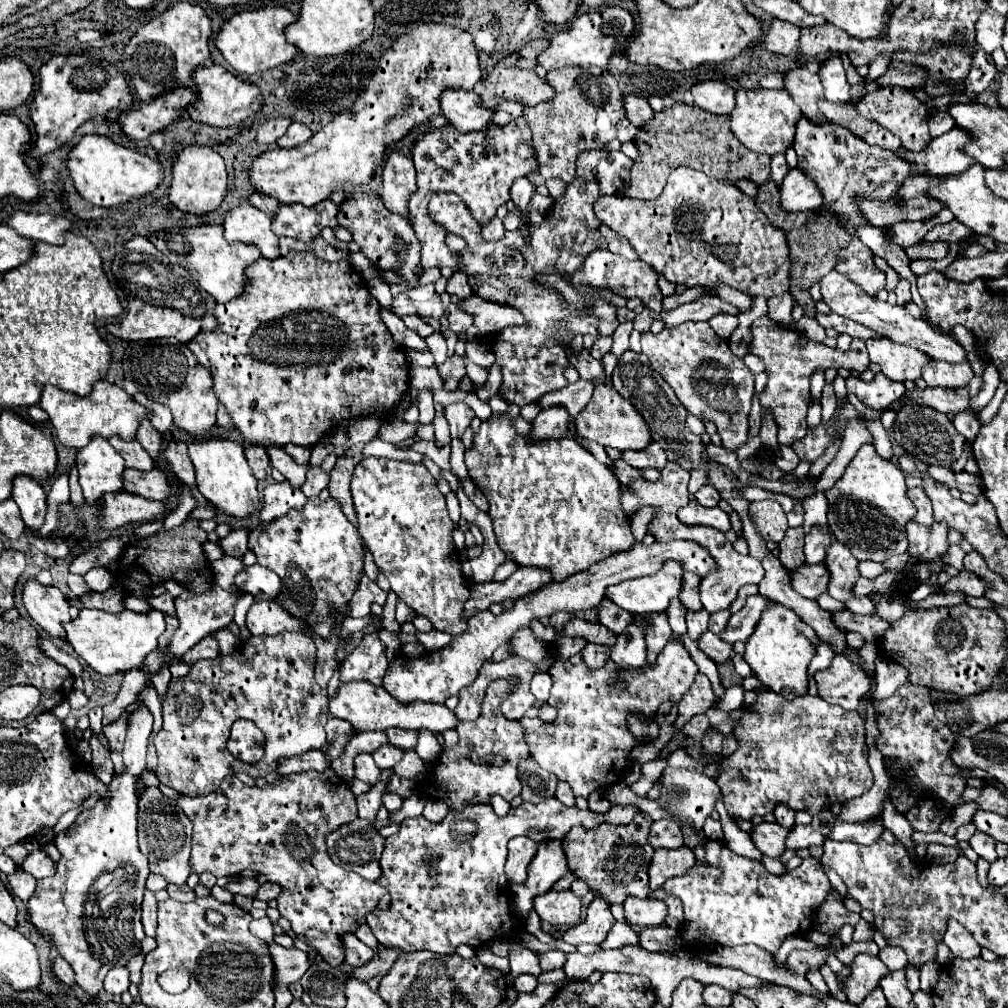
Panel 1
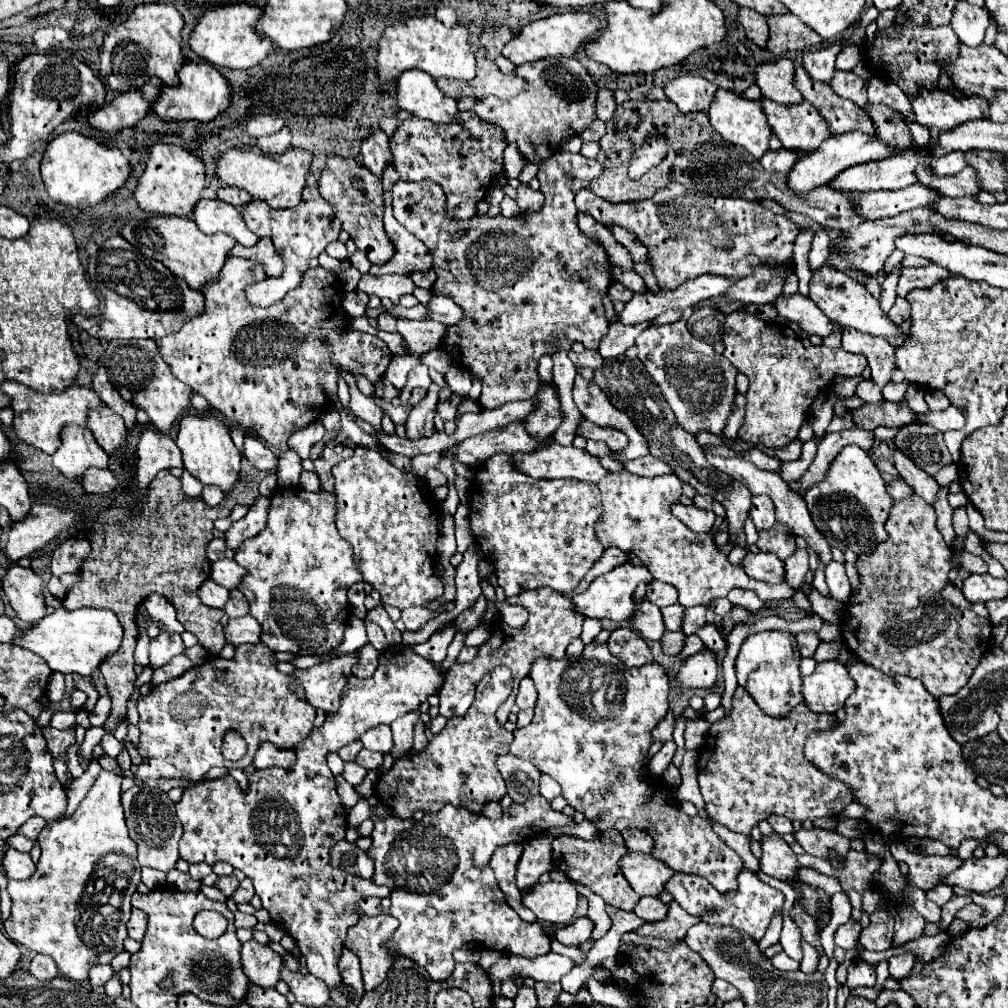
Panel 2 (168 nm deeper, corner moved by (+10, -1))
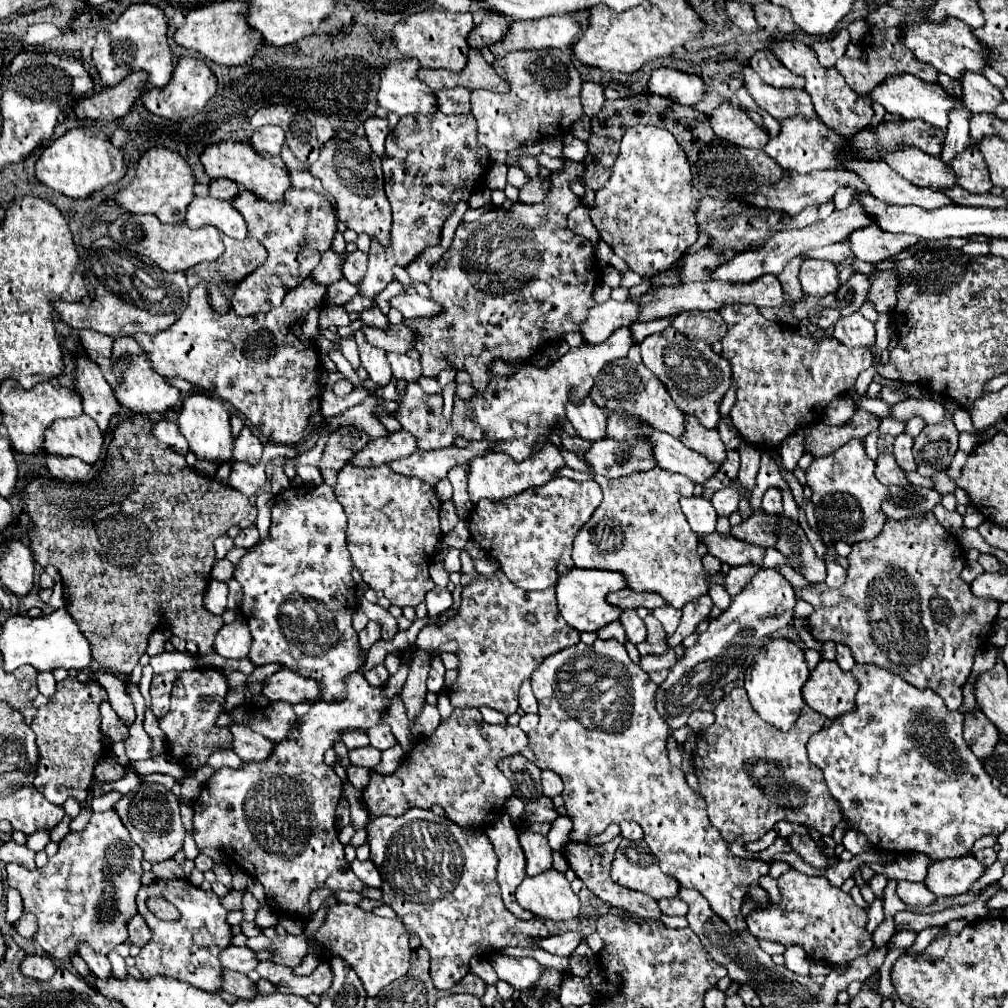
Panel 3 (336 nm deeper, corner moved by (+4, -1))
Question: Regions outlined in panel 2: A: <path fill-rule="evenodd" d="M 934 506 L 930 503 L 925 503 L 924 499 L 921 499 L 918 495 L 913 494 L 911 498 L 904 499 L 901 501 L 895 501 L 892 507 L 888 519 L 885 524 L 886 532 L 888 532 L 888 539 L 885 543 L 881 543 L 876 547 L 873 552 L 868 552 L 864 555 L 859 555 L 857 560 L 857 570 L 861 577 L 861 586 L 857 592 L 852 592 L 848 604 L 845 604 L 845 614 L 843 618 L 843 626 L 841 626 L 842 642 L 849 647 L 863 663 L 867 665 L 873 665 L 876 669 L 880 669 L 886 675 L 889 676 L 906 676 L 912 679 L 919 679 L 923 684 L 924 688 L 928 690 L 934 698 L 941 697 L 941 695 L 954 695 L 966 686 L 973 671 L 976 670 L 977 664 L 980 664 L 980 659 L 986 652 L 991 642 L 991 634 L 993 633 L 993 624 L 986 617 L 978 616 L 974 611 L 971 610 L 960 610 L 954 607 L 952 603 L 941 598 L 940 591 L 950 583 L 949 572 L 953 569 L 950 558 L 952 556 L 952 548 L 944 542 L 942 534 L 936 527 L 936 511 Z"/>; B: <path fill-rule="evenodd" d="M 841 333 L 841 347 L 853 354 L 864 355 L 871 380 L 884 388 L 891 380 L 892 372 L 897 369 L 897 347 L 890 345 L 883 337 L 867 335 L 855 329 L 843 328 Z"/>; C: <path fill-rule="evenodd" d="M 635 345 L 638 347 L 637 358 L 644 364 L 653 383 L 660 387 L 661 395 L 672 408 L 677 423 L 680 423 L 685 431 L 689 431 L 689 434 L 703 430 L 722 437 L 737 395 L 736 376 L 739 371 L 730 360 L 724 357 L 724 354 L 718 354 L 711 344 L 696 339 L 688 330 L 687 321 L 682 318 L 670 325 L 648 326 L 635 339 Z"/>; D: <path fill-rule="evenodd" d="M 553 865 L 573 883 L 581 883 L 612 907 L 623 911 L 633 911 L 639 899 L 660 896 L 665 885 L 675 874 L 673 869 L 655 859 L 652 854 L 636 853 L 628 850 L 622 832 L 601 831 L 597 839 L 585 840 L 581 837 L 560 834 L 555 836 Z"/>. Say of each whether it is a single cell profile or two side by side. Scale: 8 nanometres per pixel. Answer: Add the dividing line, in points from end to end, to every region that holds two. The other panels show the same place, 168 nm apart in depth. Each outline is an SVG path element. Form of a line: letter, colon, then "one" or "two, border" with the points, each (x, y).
A: one
B: one
C: one
D: two, border (628, 850), (619, 859), (619, 869), (629, 885), (641, 897)

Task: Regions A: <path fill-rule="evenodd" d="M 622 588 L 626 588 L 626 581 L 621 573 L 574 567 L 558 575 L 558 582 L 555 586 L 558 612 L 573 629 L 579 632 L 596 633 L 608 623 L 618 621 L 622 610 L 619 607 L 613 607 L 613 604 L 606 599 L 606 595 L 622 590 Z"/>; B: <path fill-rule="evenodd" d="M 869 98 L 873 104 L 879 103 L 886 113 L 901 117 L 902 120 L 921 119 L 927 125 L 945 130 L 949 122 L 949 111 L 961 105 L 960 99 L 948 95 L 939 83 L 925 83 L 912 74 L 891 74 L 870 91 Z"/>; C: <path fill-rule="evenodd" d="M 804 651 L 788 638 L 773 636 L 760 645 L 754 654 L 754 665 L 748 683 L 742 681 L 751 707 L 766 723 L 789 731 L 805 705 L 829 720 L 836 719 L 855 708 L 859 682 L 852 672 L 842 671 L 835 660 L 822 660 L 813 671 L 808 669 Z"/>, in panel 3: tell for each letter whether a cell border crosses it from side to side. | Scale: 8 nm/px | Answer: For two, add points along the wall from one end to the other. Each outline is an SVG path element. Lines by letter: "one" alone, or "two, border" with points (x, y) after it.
A: one
B: one
C: two, border (811, 671), (800, 691), (805, 704)

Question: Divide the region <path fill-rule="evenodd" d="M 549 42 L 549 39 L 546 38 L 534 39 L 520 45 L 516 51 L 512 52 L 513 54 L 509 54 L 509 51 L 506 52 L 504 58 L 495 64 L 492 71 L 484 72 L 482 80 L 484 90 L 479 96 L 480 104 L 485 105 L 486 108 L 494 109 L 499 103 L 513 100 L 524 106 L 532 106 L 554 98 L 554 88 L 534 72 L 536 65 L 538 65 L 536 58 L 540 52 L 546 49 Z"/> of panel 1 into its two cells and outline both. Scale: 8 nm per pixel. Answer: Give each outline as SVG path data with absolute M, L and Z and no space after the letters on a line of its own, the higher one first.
M534 39L520 45L516 53L519 57L517 58L517 64L520 68L528 68L529 70L534 70L538 62L538 54L546 49L546 45L549 44L549 39Z
M506 52L492 71L484 72L480 104L494 109L499 103L513 100L524 106L532 106L554 98L555 90L548 81L539 78L534 70L520 68L517 64L518 53L512 53Z

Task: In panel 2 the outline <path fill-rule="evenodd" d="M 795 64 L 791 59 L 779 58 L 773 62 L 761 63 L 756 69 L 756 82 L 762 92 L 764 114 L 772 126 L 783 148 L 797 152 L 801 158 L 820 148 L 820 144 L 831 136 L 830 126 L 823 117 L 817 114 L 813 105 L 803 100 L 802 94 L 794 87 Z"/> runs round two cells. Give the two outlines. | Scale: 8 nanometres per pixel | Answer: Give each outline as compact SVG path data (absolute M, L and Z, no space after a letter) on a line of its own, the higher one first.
M785 58L759 64L755 83L760 87L761 95L787 106L802 103L802 94L794 87L795 64L796 62Z
M764 96L761 100L773 134L780 139L783 148L797 152L798 158L816 151L831 136L827 121L817 114L810 102L802 100L802 103L787 106Z

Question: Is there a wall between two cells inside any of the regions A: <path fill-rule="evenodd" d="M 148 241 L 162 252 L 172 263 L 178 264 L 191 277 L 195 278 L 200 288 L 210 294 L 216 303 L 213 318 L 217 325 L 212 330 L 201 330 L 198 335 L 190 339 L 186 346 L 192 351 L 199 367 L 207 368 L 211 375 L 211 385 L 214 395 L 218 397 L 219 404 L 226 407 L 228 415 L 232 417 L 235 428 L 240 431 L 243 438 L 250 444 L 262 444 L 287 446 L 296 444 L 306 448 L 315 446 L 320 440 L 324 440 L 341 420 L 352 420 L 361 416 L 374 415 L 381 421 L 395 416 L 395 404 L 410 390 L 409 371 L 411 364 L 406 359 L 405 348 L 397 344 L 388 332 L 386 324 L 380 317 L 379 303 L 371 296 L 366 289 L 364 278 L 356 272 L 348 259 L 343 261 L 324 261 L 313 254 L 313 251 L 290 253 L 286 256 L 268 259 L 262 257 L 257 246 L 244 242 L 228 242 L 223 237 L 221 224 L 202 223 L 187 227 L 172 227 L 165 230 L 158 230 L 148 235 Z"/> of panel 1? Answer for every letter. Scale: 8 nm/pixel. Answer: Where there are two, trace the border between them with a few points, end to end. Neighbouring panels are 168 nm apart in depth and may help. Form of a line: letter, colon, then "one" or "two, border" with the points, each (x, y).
A: two, border (261, 257), (251, 262), (243, 270), (246, 281), (242, 291), (228, 301), (217, 303)

